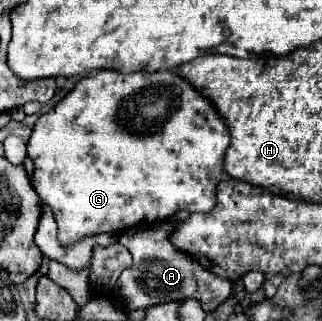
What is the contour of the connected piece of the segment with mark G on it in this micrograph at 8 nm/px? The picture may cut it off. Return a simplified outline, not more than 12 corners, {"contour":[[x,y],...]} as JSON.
{"contour":[[176,71],[80,79],[28,141],[58,241],[210,213],[226,119]]}

